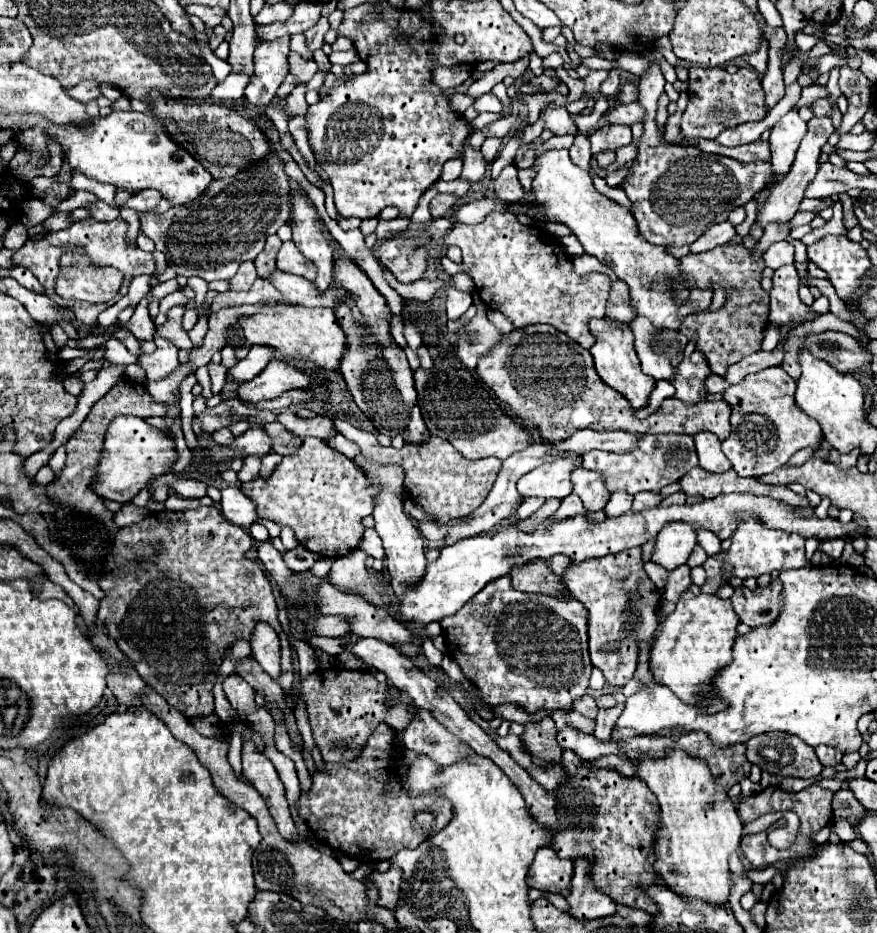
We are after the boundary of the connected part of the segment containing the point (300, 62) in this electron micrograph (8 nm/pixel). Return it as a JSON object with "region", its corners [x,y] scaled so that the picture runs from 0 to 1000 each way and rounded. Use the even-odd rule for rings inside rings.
{"region":[[[338,56],[328,58],[328,69],[331,69],[331,77],[338,81],[340,88],[351,88],[358,81],[358,77],[363,77],[358,64],[349,64]]]}

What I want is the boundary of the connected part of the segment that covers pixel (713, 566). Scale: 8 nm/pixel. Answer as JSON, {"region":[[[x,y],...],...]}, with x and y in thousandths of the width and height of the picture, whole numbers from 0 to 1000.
{"region":[[[851,553],[837,574],[835,574],[835,585],[830,592],[821,592],[816,596],[810,596],[800,607],[807,615],[805,626],[800,628],[800,635],[805,637],[814,637],[821,626],[826,626],[828,622],[821,617],[821,609],[826,605],[835,605],[837,607],[837,617],[842,620],[853,620],[853,617],[869,617],[869,615],[878,615],[878,613],[892,613],[892,611],[903,611],[903,609],[917,609],[919,607],[919,596],[917,596],[917,577],[910,572],[894,572],[889,568],[880,568],[876,564],[871,564],[867,557]]]}

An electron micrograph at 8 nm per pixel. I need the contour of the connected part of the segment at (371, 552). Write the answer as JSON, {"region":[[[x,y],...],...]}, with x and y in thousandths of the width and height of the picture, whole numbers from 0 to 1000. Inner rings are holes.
{"region":[[[415,568],[415,574],[413,574],[413,583],[410,583],[413,589],[417,589],[420,596],[424,598],[438,598],[438,587],[436,587],[436,581],[433,581],[433,574],[426,570],[426,568]]]}

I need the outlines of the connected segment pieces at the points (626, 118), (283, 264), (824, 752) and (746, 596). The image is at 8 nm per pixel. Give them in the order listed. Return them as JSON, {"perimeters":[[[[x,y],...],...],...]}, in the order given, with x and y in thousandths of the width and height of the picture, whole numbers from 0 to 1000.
{"perimeters":[[[[721,109],[721,111],[702,111],[702,114],[698,114],[686,126],[693,133],[714,133],[714,135],[721,135],[723,131],[732,131],[732,124],[734,124],[732,114]]],[[[335,259],[322,262],[322,266],[317,270],[317,287],[322,292],[338,294],[338,296],[344,296],[349,300],[360,298],[360,285],[356,285],[356,281],[351,281],[351,277],[347,277],[342,272],[342,268],[335,264]]],[[[930,800],[930,810],[937,817],[937,821],[953,821],[960,815],[960,808],[946,800]]],[[[880,620],[878,626],[873,630],[862,630],[862,632],[853,632],[851,628],[844,628],[837,632],[835,650],[837,656],[844,660],[844,665],[855,671],[871,671],[871,669],[880,669],[885,665],[885,658],[889,658],[889,622]]]]}

